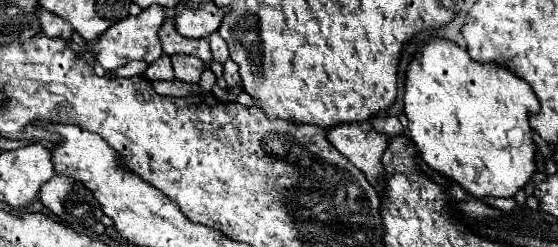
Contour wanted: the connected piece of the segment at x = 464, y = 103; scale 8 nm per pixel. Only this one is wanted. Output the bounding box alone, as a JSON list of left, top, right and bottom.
[404,37,538,197]

